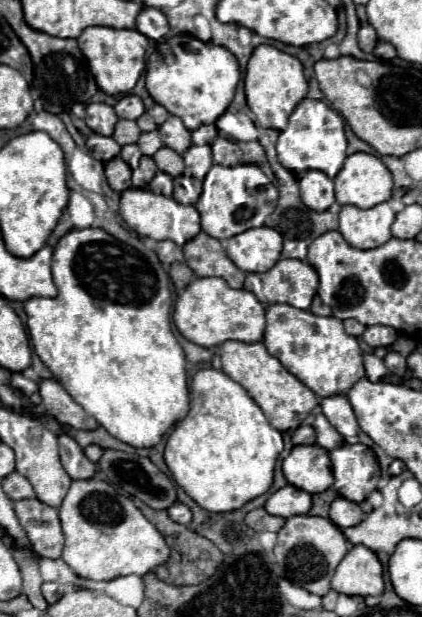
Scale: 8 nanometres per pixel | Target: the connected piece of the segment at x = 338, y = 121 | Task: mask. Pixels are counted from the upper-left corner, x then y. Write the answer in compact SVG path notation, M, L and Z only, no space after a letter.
M309 98L301 100L301 104L295 108L295 112L289 118L287 130L279 134L277 156L279 162L295 174L301 174L305 170L321 170L329 178L335 178L335 174L343 168L343 162L347 158L345 122L341 114L329 108L321 100L309 100Z

